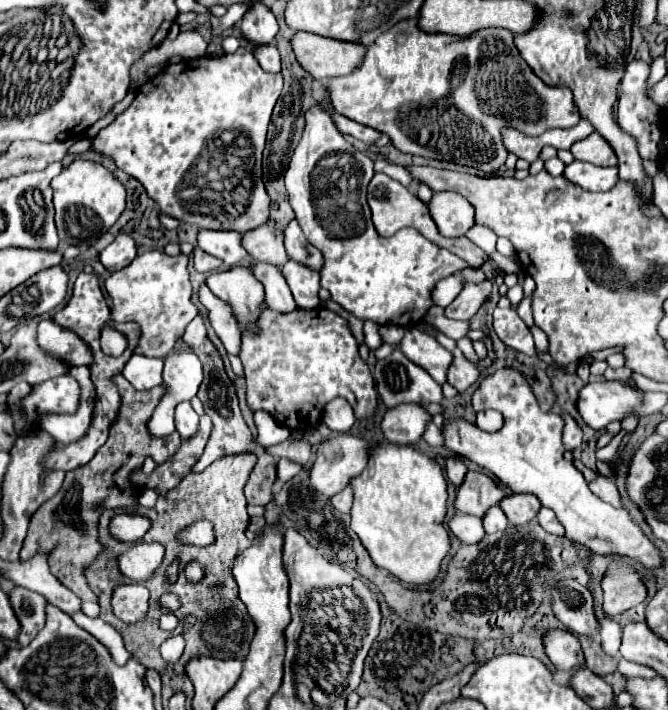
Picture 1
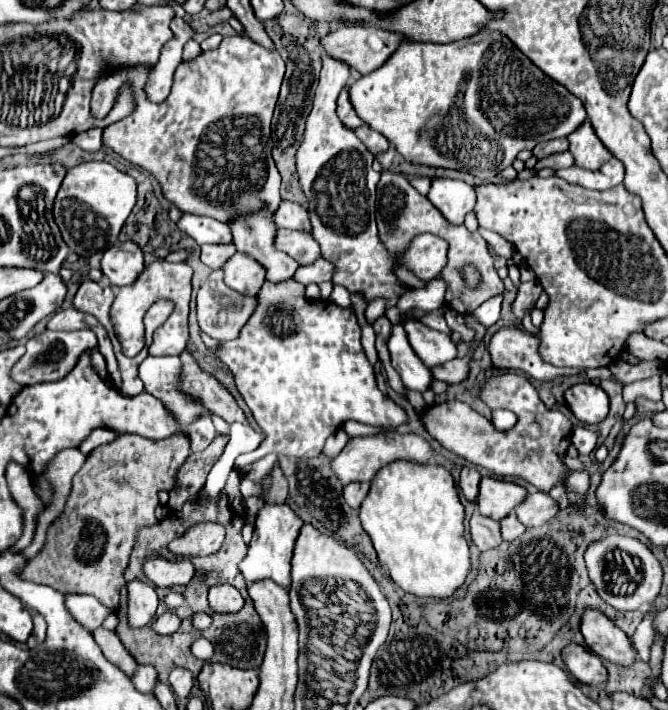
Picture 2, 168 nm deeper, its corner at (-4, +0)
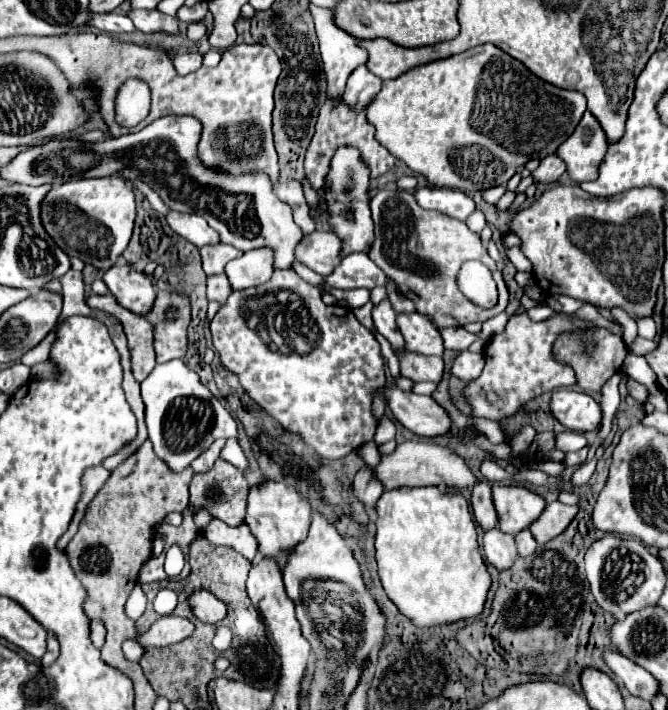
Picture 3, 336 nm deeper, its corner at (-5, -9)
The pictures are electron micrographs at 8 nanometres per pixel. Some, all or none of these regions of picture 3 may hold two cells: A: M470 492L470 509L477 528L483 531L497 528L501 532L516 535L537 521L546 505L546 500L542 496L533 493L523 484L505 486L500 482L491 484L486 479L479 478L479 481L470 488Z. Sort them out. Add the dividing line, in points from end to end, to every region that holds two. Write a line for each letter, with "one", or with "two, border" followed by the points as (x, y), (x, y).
A: two, border (491, 484), (491, 501), (496, 514), (496, 527)

